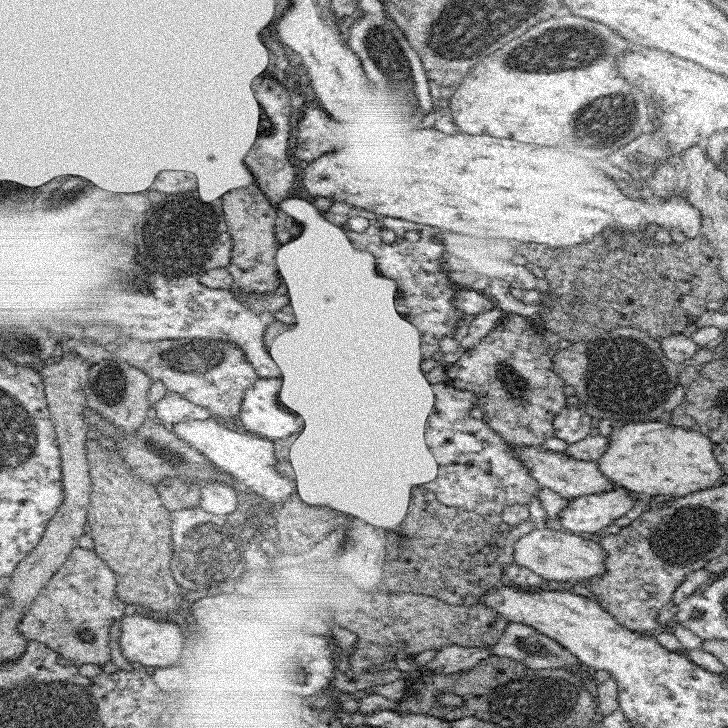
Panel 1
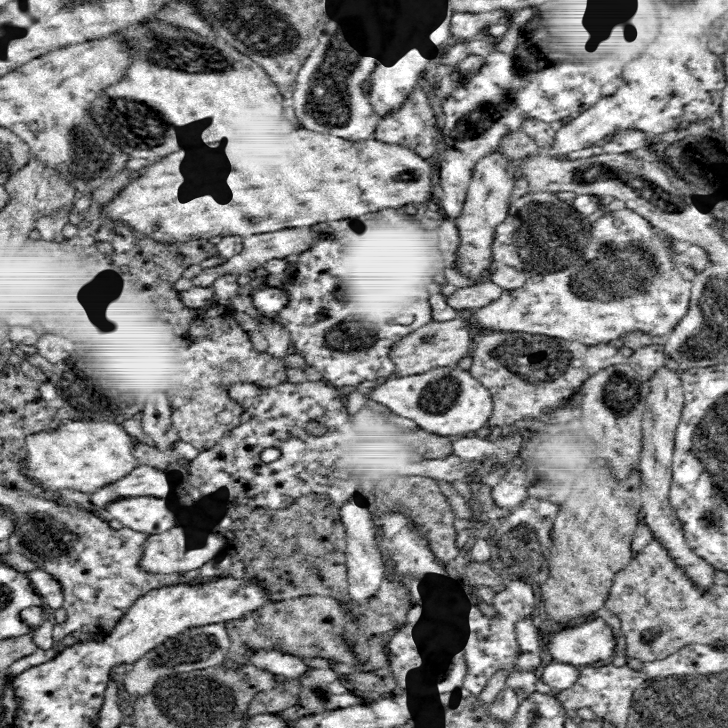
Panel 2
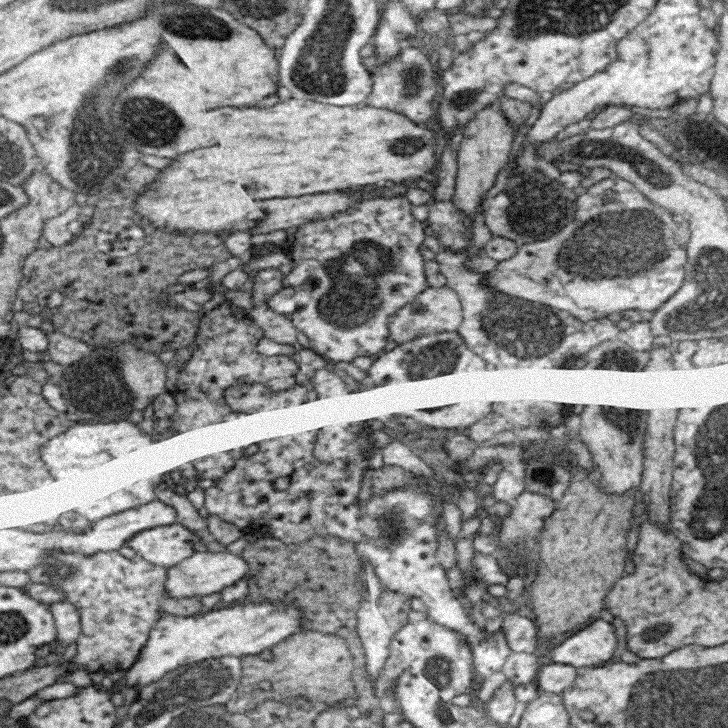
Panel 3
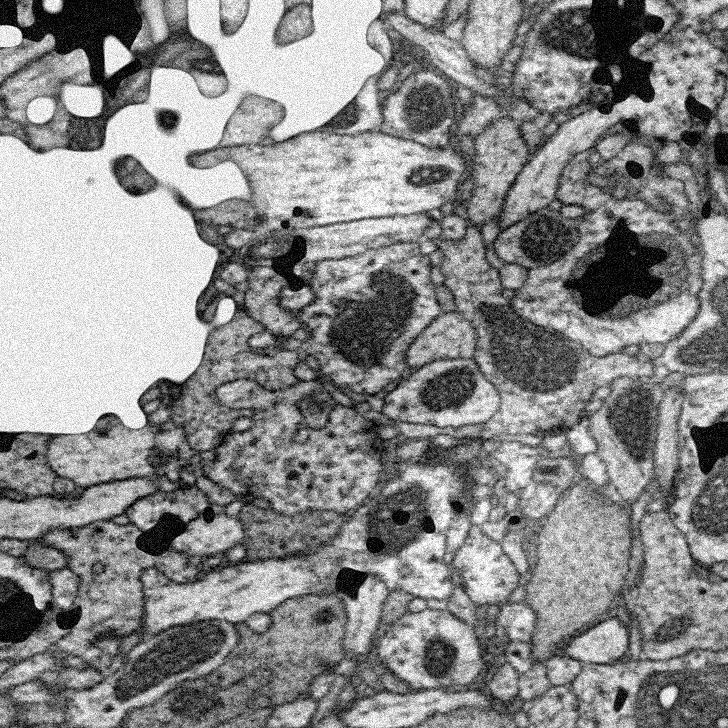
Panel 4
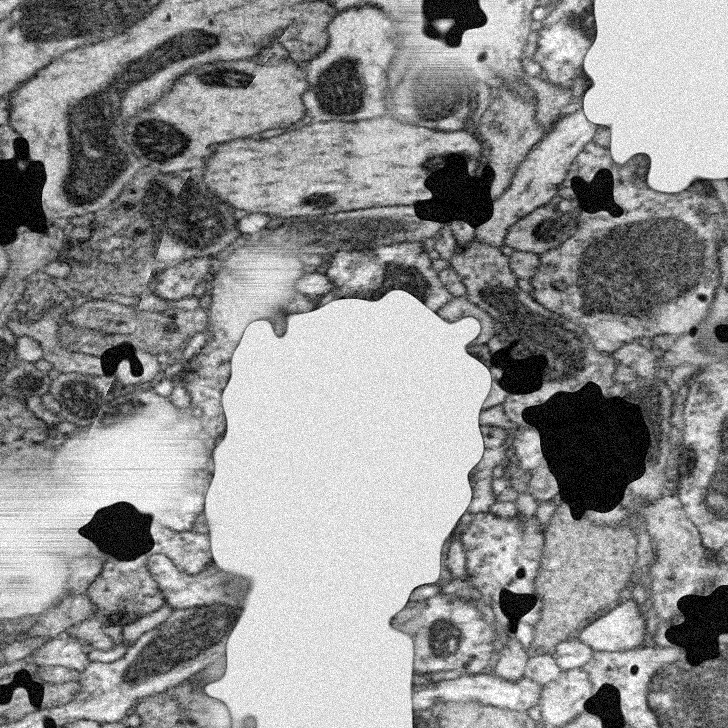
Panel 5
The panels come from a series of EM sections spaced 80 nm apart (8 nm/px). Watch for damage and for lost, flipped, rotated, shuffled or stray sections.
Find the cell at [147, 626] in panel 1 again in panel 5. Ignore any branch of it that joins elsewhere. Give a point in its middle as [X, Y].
[623, 629]

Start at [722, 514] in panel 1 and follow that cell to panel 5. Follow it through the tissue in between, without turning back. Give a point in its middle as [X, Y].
[126, 591]

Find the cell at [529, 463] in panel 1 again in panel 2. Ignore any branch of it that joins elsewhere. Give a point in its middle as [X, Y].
[145, 481]

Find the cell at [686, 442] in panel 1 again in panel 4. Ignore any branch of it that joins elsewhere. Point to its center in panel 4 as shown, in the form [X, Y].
[91, 453]

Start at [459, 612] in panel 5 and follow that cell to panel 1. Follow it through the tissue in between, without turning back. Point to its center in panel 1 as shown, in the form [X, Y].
[302, 666]

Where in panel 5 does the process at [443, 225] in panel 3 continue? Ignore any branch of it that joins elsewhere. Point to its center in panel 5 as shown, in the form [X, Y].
[568, 376]

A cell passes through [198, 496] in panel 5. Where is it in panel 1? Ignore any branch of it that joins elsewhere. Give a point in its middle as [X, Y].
[587, 515]

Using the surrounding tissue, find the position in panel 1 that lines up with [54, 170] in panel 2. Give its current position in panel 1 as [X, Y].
[673, 170]

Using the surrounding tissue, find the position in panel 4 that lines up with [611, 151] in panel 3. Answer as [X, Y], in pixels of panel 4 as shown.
[620, 177]

